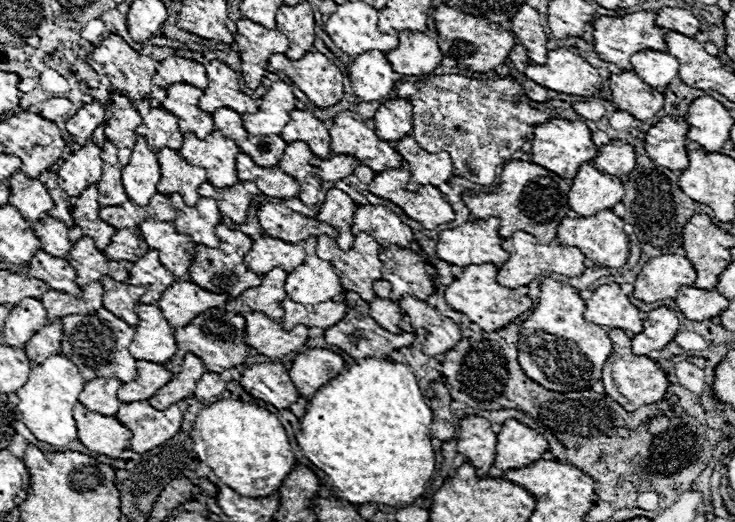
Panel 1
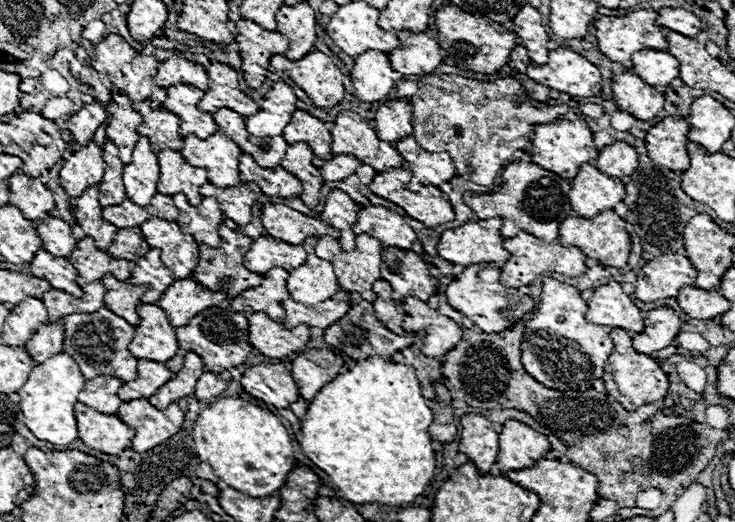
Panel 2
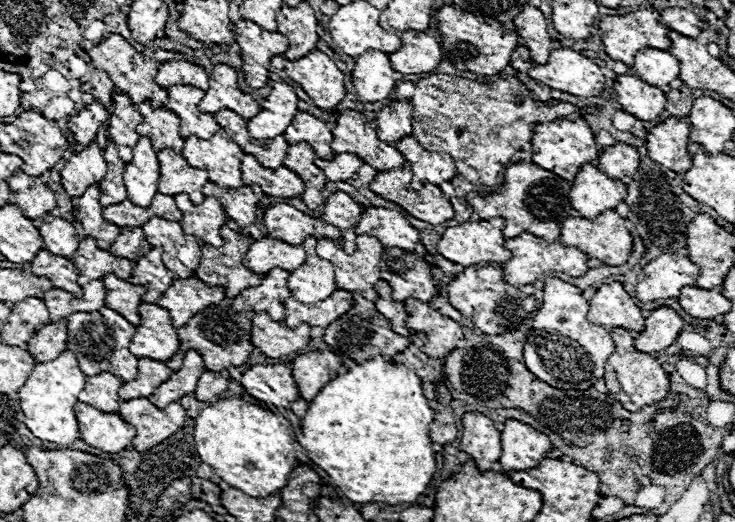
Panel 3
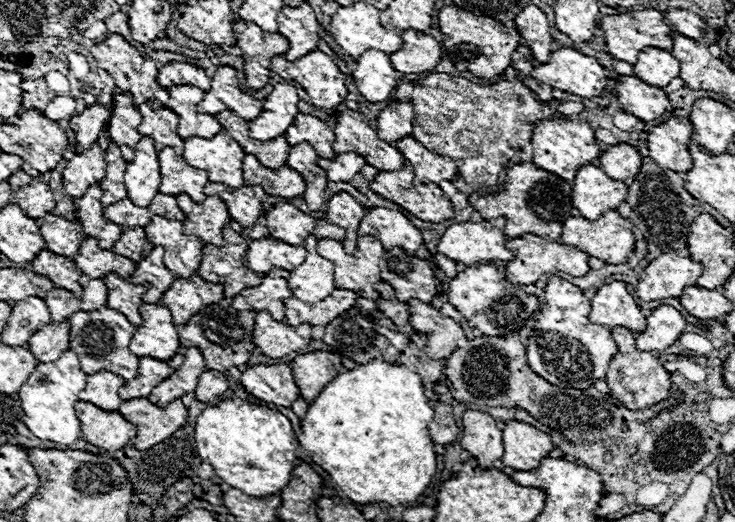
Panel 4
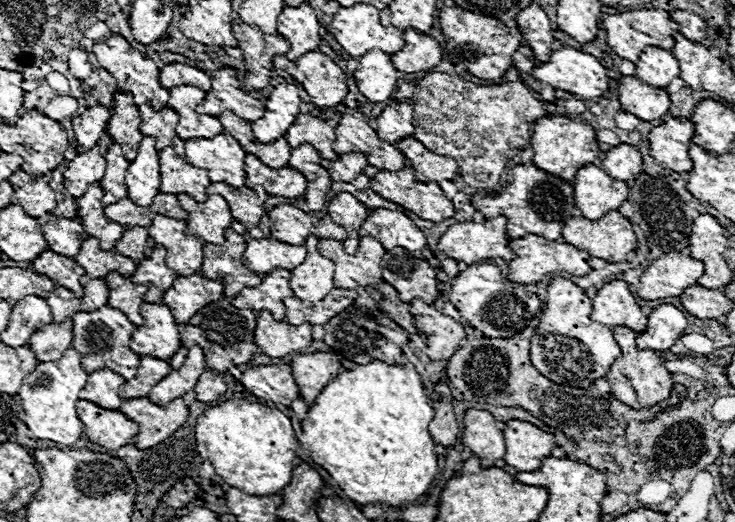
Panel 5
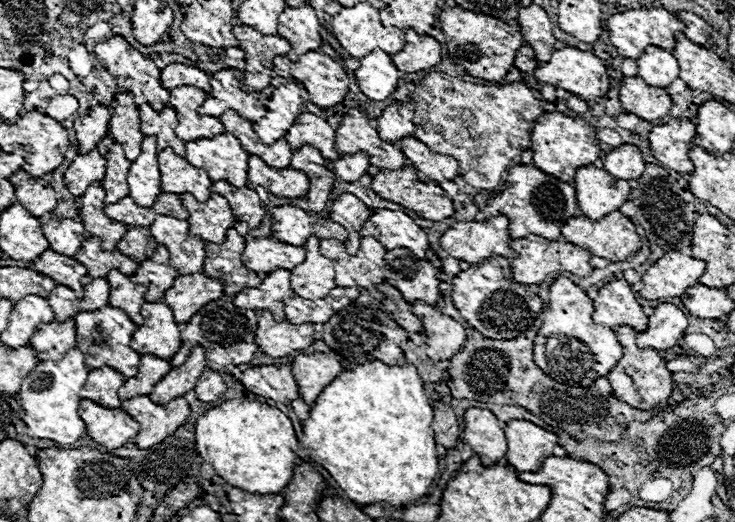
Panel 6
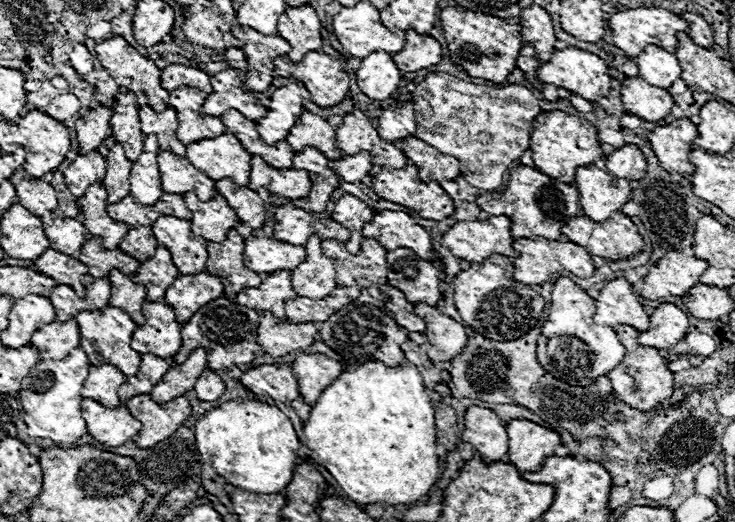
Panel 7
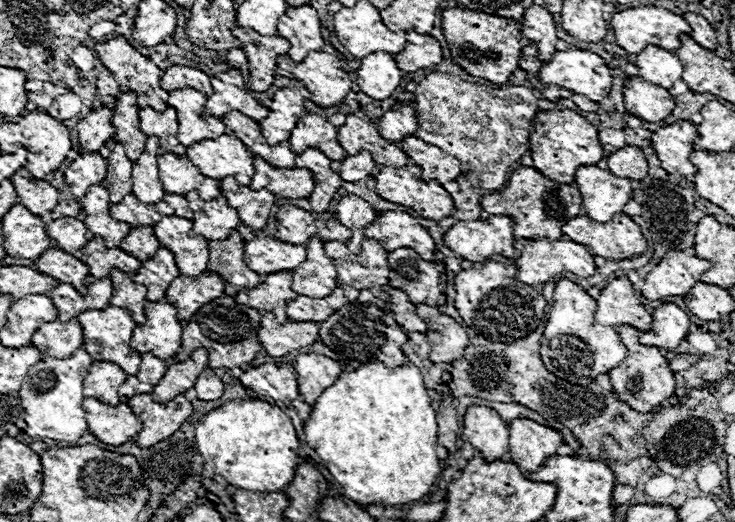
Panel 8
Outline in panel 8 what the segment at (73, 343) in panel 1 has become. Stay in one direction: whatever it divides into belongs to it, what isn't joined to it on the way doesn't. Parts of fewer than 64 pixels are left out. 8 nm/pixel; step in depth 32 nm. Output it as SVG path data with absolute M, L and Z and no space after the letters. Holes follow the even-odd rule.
M108 306L104 310L92 310L92 312L82 312L78 316L80 324L84 324L84 330L88 332L88 340L84 342L84 350L92 356L92 360L106 360L106 362L116 362L126 374L136 374L140 368L140 352L130 348L130 338L132 330L136 328L136 322L132 320L130 312L118 306Z

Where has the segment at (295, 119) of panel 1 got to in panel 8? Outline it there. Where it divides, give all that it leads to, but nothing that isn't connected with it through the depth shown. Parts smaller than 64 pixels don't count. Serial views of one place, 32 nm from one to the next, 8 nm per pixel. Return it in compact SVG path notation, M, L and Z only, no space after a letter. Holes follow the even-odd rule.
M308 114L300 124L296 124L296 130L292 130L290 148L294 154L302 154L304 148L320 148L328 158L332 160L344 160L348 154L344 148L340 148L336 140L338 128L332 126L328 120Z

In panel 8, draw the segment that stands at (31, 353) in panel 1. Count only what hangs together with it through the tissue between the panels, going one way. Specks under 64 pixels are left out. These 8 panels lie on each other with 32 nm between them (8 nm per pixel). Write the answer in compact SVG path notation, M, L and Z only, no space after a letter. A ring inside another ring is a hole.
M58 320L42 324L32 336L32 346L36 346L42 354L56 358L70 356L72 352L82 348L82 344L84 330L78 320L70 320L68 324Z

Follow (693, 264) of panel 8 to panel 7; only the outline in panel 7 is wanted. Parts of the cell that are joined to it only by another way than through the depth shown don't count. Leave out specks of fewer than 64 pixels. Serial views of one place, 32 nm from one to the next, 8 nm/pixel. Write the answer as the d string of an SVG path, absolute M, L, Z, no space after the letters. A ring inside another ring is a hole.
M668 252L644 278L640 296L648 300L658 300L664 296L684 296L710 264L706 260L686 256L684 252Z

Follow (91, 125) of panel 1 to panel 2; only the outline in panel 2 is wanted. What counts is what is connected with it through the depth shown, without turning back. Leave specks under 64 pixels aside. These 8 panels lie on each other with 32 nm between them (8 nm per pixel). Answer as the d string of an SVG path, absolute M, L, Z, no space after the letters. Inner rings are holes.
M92 102L86 104L78 114L74 114L68 120L68 130L72 132L72 138L84 146L94 138L94 132L98 130L98 126L102 126L108 120L108 112L100 102Z

